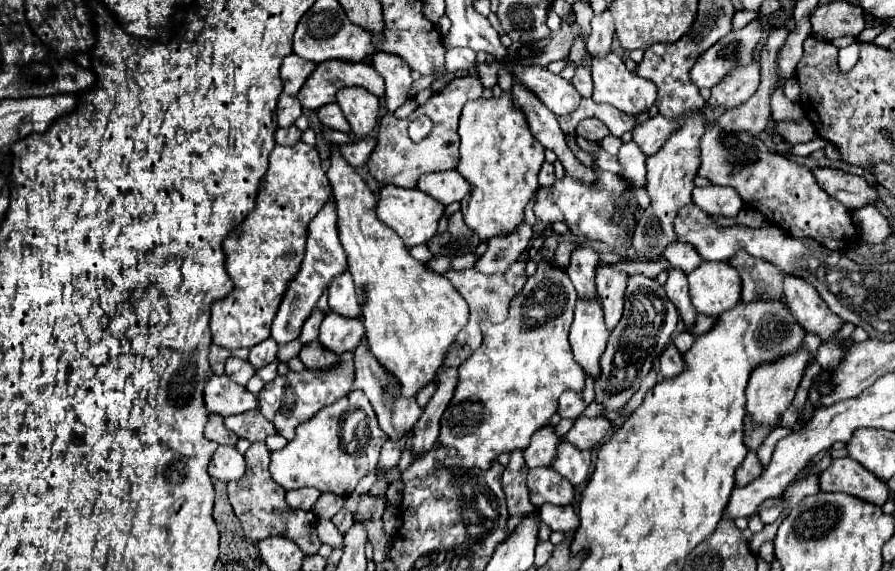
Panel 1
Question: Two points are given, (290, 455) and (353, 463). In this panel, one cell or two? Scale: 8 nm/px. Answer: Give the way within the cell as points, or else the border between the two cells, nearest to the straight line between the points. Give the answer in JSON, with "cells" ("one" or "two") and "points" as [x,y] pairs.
{"cells":"one","points":[[306,468],[347,467]]}

